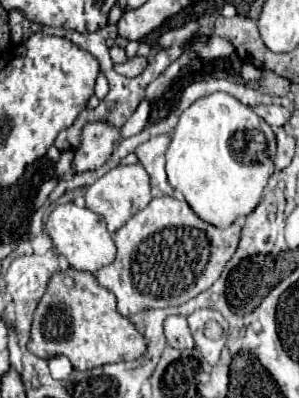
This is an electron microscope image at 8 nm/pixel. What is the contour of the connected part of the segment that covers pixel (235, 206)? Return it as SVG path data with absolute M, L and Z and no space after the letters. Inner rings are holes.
M212 93L192 103L182 115L172 133L172 143L166 153L166 173L174 189L178 189L192 211L216 227L228 227L238 217L252 213L266 195L268 179L274 173L272 155L264 149L264 163L242 161L232 153L232 137L238 131L262 131L272 139L270 125L250 107L242 105L228 93Z

